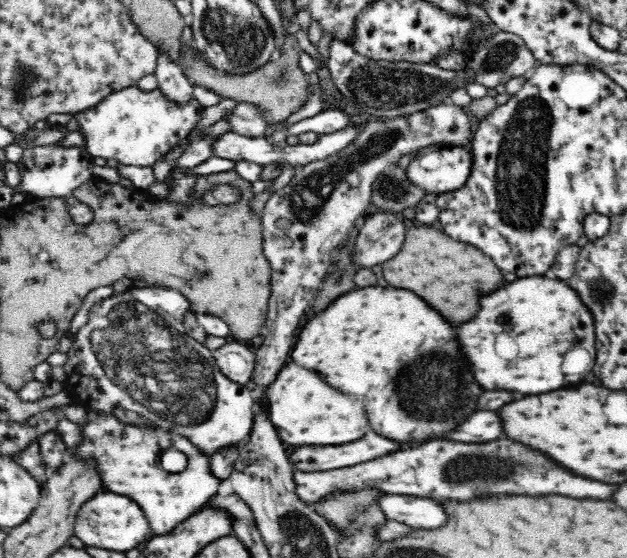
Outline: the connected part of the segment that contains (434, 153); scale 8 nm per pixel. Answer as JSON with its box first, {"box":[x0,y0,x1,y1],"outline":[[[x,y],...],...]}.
{"box":[407,145,473,196],"outline":[[[429,145],[413,157],[407,168],[407,177],[425,193],[435,193],[438,196],[461,189],[471,175],[471,167],[473,159],[469,145]]]}

